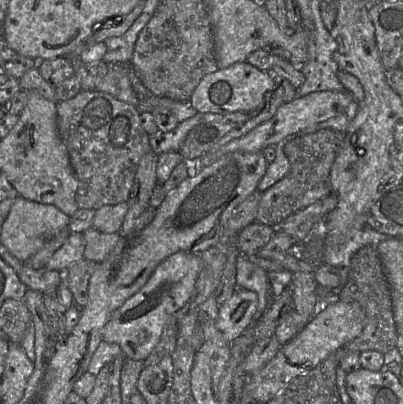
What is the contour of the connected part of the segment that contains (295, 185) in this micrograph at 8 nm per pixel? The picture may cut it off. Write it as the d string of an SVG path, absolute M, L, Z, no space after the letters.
M322 129L288 142L285 153L290 161L290 171L283 179L262 192L255 222L276 227L292 213L332 194L330 170L344 137L343 132Z

